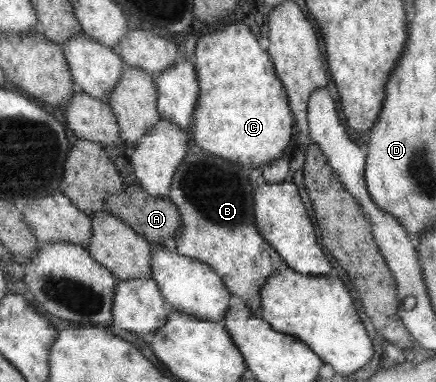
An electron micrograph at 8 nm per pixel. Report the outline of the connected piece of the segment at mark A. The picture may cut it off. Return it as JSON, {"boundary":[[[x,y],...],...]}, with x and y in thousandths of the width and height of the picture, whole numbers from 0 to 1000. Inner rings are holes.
{"boundary":[[[317,479],[300,482],[275,508],[252,508],[239,526],[239,552],[280,576],[339,634],[369,641],[390,641],[404,602],[413,602],[420,589],[411,552],[390,521],[339,510]]]}

